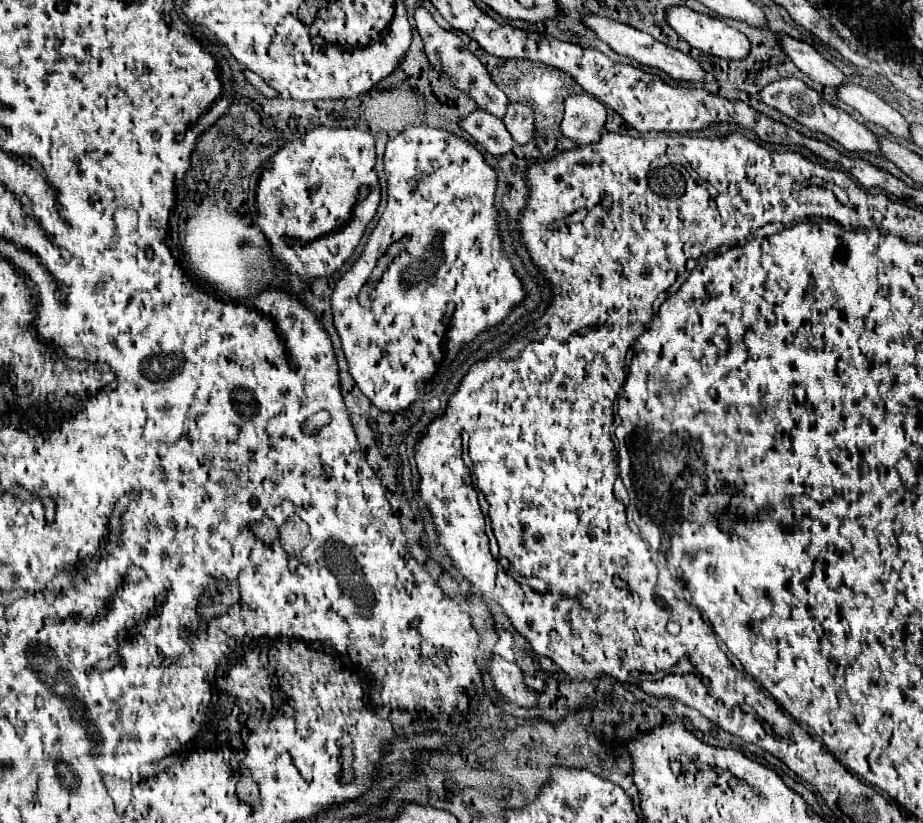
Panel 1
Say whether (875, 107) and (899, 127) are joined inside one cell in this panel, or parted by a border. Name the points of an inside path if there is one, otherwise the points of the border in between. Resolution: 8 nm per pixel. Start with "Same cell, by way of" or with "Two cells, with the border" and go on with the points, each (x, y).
Same cell, by way of (899, 123)

